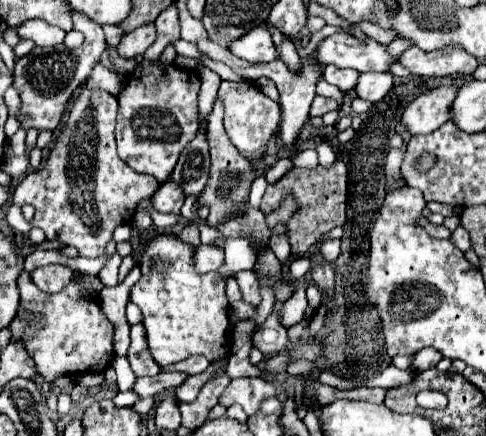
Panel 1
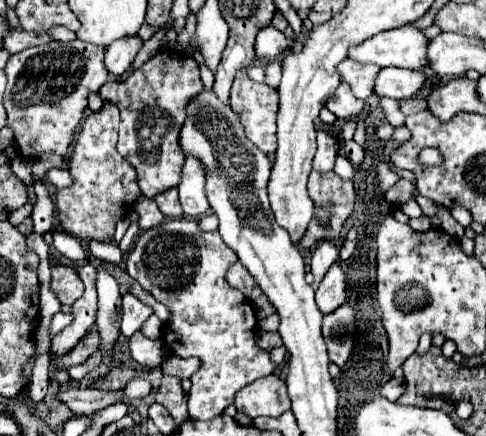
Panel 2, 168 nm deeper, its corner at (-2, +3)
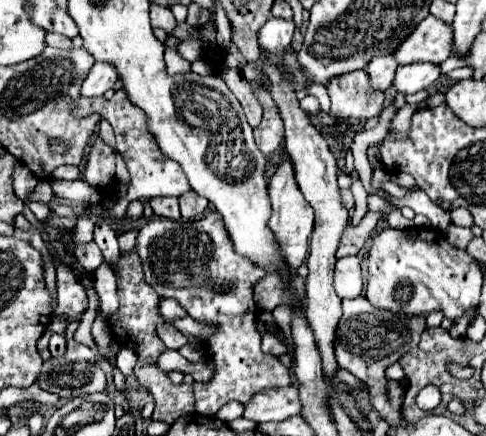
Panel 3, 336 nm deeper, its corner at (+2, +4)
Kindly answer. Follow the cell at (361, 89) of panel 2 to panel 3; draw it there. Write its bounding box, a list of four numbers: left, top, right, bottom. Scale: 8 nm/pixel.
[363,56,397,90]

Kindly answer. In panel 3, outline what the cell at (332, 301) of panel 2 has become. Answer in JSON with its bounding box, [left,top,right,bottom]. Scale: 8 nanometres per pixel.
[335,256,363,298]

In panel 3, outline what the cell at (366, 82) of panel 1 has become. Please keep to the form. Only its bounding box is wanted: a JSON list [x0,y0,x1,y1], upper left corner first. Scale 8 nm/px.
[391,62,439,94]

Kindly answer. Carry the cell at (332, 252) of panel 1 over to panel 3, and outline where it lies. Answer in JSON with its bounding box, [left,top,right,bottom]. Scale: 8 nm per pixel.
[337,212,381,258]

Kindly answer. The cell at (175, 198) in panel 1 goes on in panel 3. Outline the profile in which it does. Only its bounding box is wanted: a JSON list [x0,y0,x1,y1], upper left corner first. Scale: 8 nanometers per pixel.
[151,196,179,220]

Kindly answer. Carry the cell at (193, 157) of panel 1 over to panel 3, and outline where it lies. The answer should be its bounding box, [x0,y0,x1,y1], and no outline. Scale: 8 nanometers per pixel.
[179,192,207,220]

